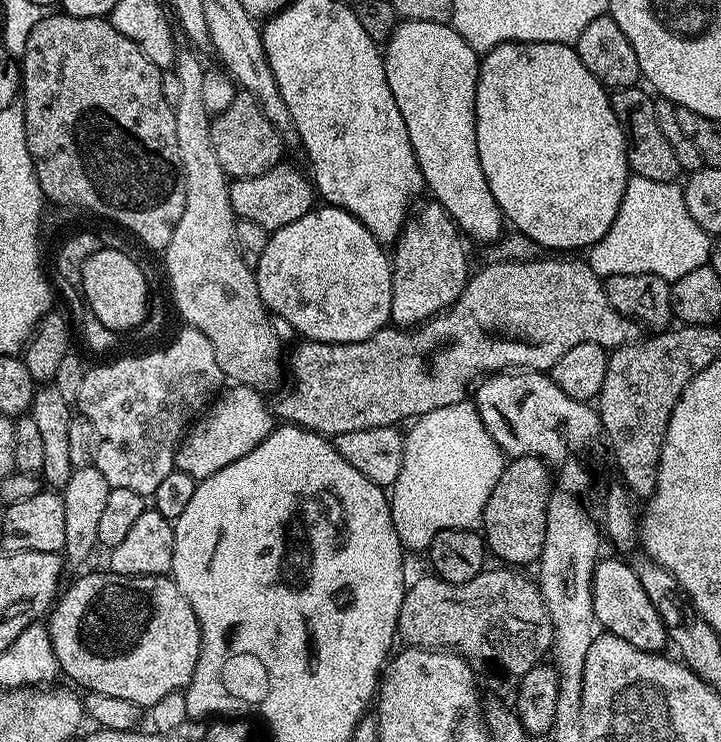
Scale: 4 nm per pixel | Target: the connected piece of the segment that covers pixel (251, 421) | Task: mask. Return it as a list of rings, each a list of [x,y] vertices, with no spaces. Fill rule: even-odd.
[[[236,384],[232,386],[232,389],[228,391],[225,389],[220,395],[217,395],[199,419],[189,427],[184,439],[180,441],[175,454],[175,469],[190,474],[199,482],[217,473],[222,467],[228,466],[230,462],[242,458],[243,454],[248,454],[254,446],[258,446],[260,442],[264,441],[276,426],[273,411],[269,405],[266,406],[264,400],[265,397],[261,393],[248,385]]]

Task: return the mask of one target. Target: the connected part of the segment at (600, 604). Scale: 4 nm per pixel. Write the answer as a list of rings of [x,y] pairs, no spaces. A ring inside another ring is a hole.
[[[601,559],[592,575],[592,605],[597,625],[605,633],[630,642],[630,646],[638,646],[643,652],[663,653],[668,640],[666,626],[662,626],[662,618],[658,618],[658,610],[654,610],[654,602],[650,602],[646,590],[642,590],[642,582],[638,582],[638,574],[623,559]]]

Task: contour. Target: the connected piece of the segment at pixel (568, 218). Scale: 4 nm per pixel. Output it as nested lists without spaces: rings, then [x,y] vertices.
[[[509,40],[506,44],[494,46],[490,51],[483,53],[476,87],[476,141],[478,142],[478,162],[482,162],[482,174],[486,174],[486,182],[490,186],[490,194],[494,194],[494,202],[498,202],[500,213],[509,225],[512,224],[517,233],[525,241],[533,240],[540,248],[553,248],[556,254],[572,254],[575,248],[588,250],[599,242],[614,222],[622,204],[623,194],[626,191],[630,177],[628,166],[628,141],[624,139],[624,127],[612,109],[609,89],[586,70],[582,58],[578,58],[572,44],[558,42],[534,42],[523,44],[521,40]]]

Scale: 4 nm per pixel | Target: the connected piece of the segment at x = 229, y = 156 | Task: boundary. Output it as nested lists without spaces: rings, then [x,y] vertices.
[[[243,90],[237,91],[234,102],[221,112],[215,113],[212,121],[214,154],[222,162],[222,170],[229,177],[257,176],[281,163],[285,155],[283,135],[272,125],[254,94]]]

